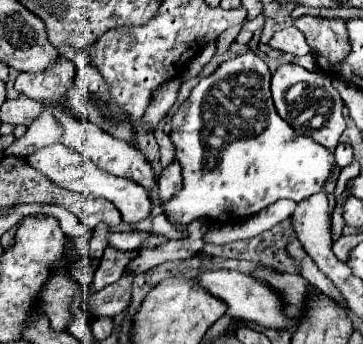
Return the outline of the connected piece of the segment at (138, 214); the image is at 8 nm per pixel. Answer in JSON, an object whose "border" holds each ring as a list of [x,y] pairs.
{"border":[[[62,143],[48,145],[29,155],[27,163],[40,173],[44,173],[46,177],[50,177],[56,185],[62,185],[62,187],[78,191],[78,193],[90,193],[90,195],[106,197],[108,201],[112,201],[120,209],[122,221],[126,221],[126,223],[136,223],[136,221],[150,215],[150,199],[148,199],[146,189],[142,189],[142,185],[138,185],[132,179],[116,177],[116,175],[110,175],[110,173],[98,169],[90,159],[82,157],[82,153],[78,153],[72,147],[66,147]]]}

